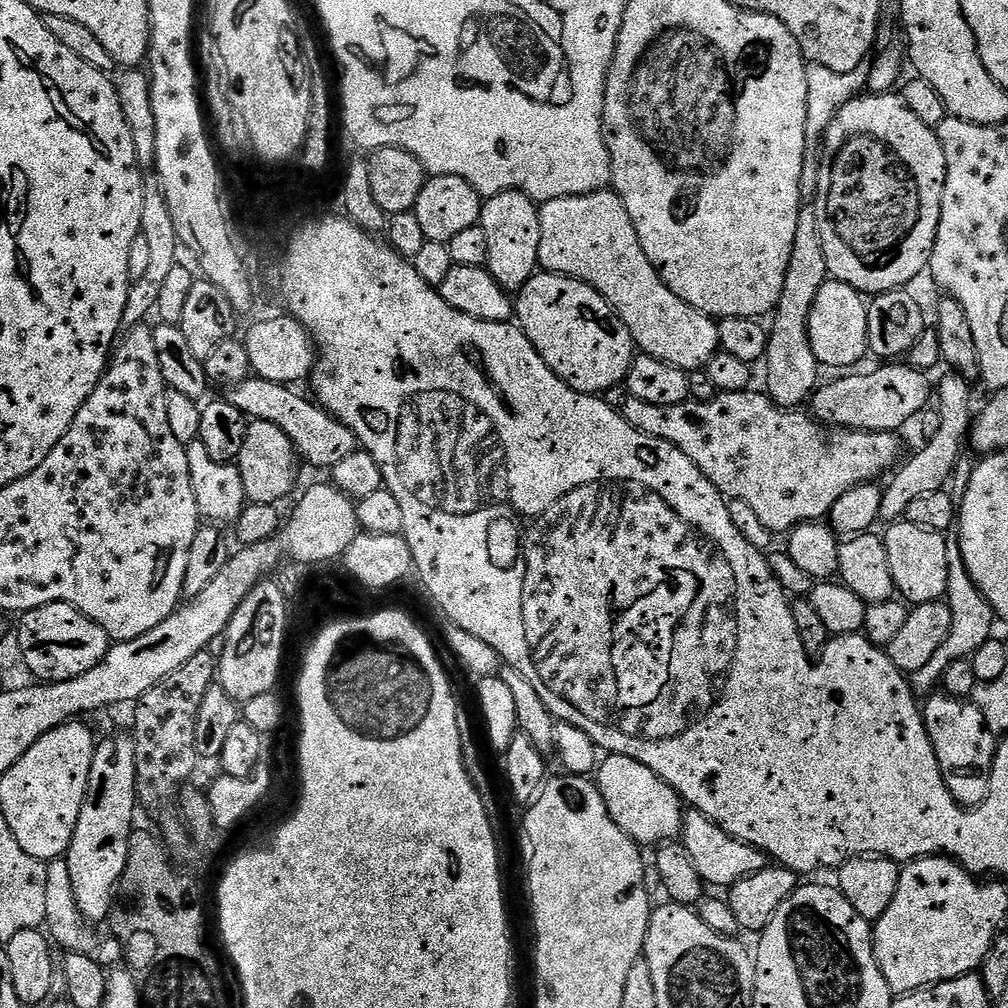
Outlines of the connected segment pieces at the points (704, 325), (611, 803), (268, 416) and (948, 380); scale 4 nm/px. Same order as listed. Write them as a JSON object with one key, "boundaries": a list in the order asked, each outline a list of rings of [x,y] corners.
{"boundaries":[[[[599,190],[584,192],[580,196],[555,196],[552,200],[543,201],[539,209],[538,258],[541,269],[573,276],[602,293],[622,318],[626,330],[630,330],[633,345],[643,355],[670,362],[670,366],[683,368],[687,373],[703,369],[710,362],[710,358],[720,347],[717,321],[704,312],[694,310],[694,306],[682,302],[682,298],[678,298],[678,294],[674,294],[674,290],[670,290],[670,286],[662,282],[660,272],[654,270],[650,258],[646,258],[646,250],[642,250],[642,242],[638,242],[638,230],[634,230],[634,222],[630,214],[626,214],[626,206],[617,192]]],[[[605,755],[599,761],[594,780],[606,802],[608,817],[631,840],[641,846],[660,846],[679,837],[680,828],[684,825],[685,805],[679,794],[665,780],[658,778],[654,770],[646,770],[646,766],[642,766],[642,762],[634,762],[634,758]]],[[[253,374],[247,376],[242,382],[231,385],[227,389],[226,399],[234,406],[238,406],[238,410],[242,410],[245,416],[252,420],[266,420],[274,426],[278,426],[278,430],[282,430],[282,434],[286,434],[286,438],[290,438],[292,447],[295,448],[303,463],[305,460],[306,463],[313,464],[316,468],[331,470],[338,462],[342,462],[342,458],[346,458],[351,452],[357,451],[358,441],[356,436],[337,416],[332,416],[326,409],[309,399],[307,395],[305,395],[306,397],[299,396],[296,391],[295,387],[270,382],[266,378]]],[[[949,374],[941,384],[938,384],[938,409],[942,416],[938,434],[929,440],[924,440],[921,448],[895,469],[892,481],[888,488],[883,489],[884,497],[880,507],[880,520],[884,522],[896,522],[904,517],[910,502],[921,494],[930,494],[947,489],[948,481],[952,479],[952,471],[962,454],[960,443],[967,441],[974,419],[974,407],[972,408],[972,387],[968,380],[959,374]]]]}

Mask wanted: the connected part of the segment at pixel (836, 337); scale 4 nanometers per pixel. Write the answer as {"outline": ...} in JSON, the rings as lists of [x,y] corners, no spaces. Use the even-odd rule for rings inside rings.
{"outline":[[[829,279],[818,290],[809,312],[809,340],[820,366],[852,370],[856,363],[869,355],[867,316],[869,301],[861,293],[840,280]]]}

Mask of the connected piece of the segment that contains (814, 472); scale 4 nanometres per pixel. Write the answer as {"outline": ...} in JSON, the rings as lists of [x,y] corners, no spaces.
{"outline":[[[614,387],[608,389],[606,399],[611,405],[618,405],[620,415],[642,434],[650,434],[678,446],[678,450],[682,450],[682,454],[686,454],[686,458],[690,458],[690,462],[694,462],[694,466],[698,466],[698,470],[714,482],[725,498],[746,502],[746,506],[750,506],[750,510],[754,510],[754,515],[761,520],[762,526],[774,534],[787,534],[799,524],[823,521],[842,494],[854,490],[854,486],[859,484],[879,481],[883,472],[891,473],[897,467],[901,459],[901,437],[897,433],[863,432],[857,428],[838,427],[829,430],[807,411],[781,408],[763,391],[756,391],[721,392],[709,400],[689,398],[681,404],[653,406],[650,402],[642,402],[642,398],[622,395],[621,389]]]}

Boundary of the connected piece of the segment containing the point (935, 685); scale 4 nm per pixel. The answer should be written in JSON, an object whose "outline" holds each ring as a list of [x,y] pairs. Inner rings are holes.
{"outline":[[[959,539],[948,540],[946,558],[950,562],[950,578],[946,582],[946,603],[950,606],[950,634],[946,634],[946,642],[938,646],[938,651],[930,657],[930,662],[922,666],[922,670],[911,673],[910,683],[917,693],[932,694],[941,687],[946,669],[954,662],[969,659],[976,653],[978,646],[993,639],[995,628],[998,628],[998,617],[995,610],[986,602],[986,598],[974,586],[974,578],[966,570],[962,562],[962,550]]]}

